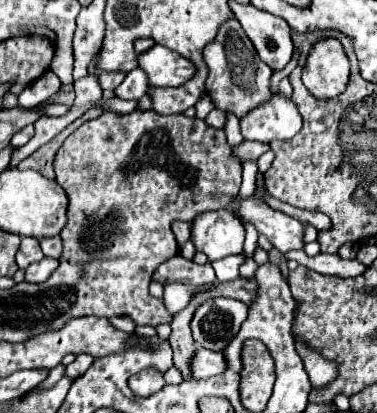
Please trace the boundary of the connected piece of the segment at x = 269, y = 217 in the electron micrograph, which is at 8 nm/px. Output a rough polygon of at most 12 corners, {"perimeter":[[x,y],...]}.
{"perimeter":[[235,197],[281,253],[305,247],[305,225],[267,203]]}

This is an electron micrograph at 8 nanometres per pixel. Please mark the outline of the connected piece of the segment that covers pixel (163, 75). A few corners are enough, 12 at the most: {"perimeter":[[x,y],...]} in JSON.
{"perimeter":[[155,45],[139,55],[153,87],[179,87],[195,75],[183,55]]}

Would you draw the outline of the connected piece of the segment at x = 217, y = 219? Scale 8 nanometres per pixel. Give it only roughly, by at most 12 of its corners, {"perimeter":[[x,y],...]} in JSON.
{"perimeter":[[229,209],[193,221],[209,261],[243,253],[245,227]]}

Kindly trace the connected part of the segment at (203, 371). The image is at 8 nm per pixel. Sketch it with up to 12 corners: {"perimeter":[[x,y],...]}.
{"perimeter":[[199,349],[191,367],[195,379],[227,369],[223,353]]}

